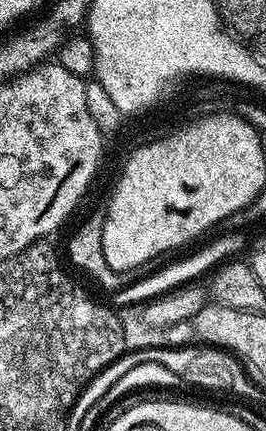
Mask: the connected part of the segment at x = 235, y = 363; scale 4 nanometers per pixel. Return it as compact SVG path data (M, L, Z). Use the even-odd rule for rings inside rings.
M190 344L183 345L180 349L139 349L136 353L134 351L124 353L116 361L109 363L109 367L105 367L85 386L80 395L83 401L77 398L75 402L79 405L92 406L96 402L96 398L105 391L109 391L123 375L128 374L133 367L138 367L141 363L163 364L170 371L175 372L183 383L195 385L196 390L199 391L203 391L207 385L235 385L234 389L247 389L247 370L234 353L230 353L226 349L216 349L213 345Z

